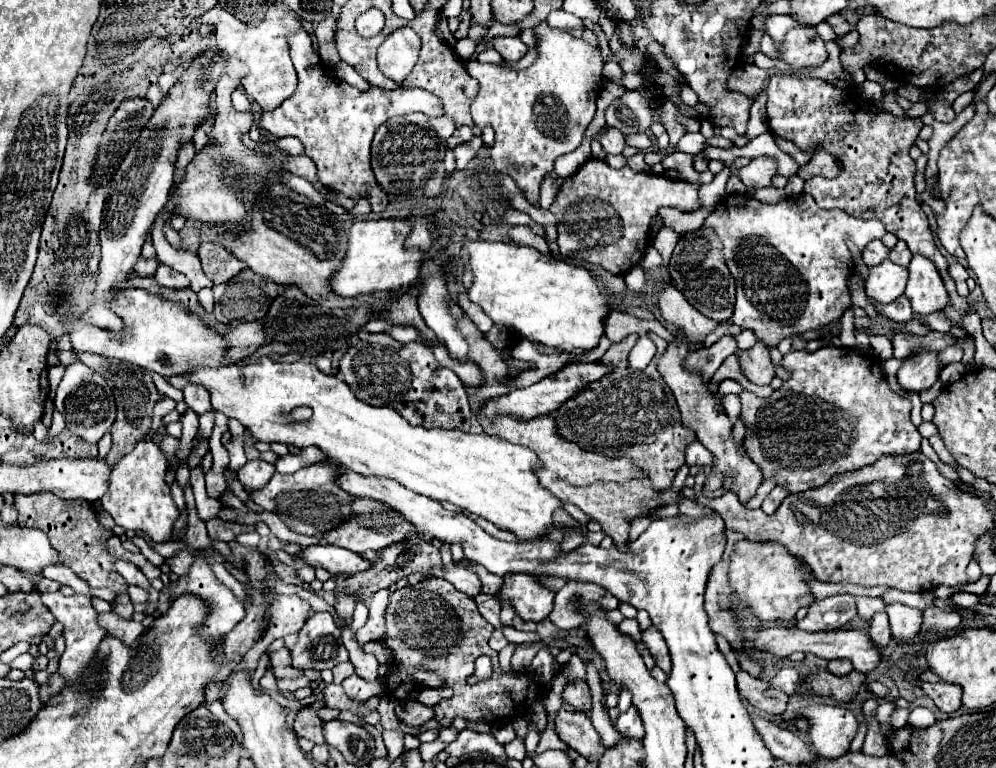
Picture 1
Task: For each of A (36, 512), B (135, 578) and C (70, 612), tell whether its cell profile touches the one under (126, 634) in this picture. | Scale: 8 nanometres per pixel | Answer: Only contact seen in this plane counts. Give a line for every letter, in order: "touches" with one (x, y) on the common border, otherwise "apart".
A: touches (120, 614)
B: apart
C: touches (99, 625)

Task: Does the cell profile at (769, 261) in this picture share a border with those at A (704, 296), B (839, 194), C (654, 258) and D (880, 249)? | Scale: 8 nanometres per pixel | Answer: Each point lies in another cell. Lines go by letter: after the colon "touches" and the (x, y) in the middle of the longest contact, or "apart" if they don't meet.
A: touches (726, 265)
B: touches (845, 211)
C: apart
D: touches (870, 242)

